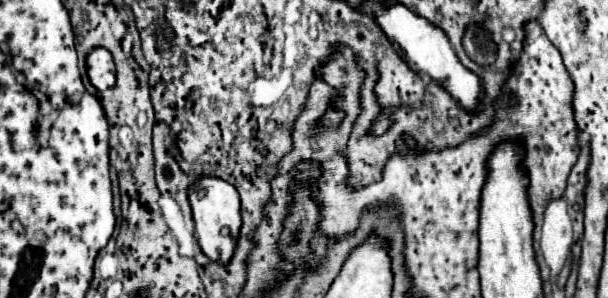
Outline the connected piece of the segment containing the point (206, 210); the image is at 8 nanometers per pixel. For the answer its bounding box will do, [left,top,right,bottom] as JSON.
[188,176,240,264]

